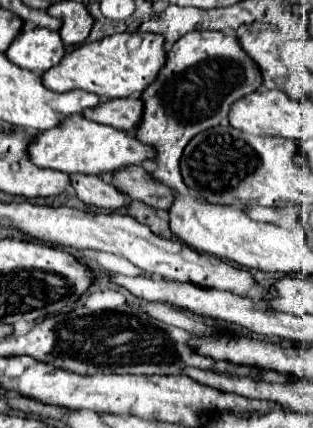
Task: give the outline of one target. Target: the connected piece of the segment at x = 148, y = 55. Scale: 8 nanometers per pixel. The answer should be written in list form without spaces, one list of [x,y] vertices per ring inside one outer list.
[[[114,34],[98,42],[82,44],[74,52],[66,54],[56,68],[50,68],[50,72],[42,74],[42,82],[46,88],[54,92],[68,92],[68,90],[86,90],[100,98],[126,98],[126,96],[140,96],[142,90],[156,80],[158,70],[162,68],[166,60],[164,52],[164,38],[158,34],[140,34],[142,42],[138,48],[130,48],[128,34]]]

